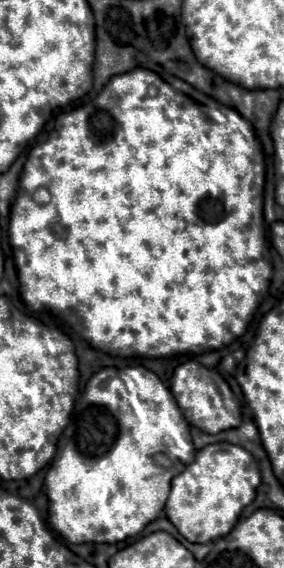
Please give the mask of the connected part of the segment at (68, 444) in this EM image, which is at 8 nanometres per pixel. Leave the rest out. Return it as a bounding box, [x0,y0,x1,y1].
[46,367,194,543]

